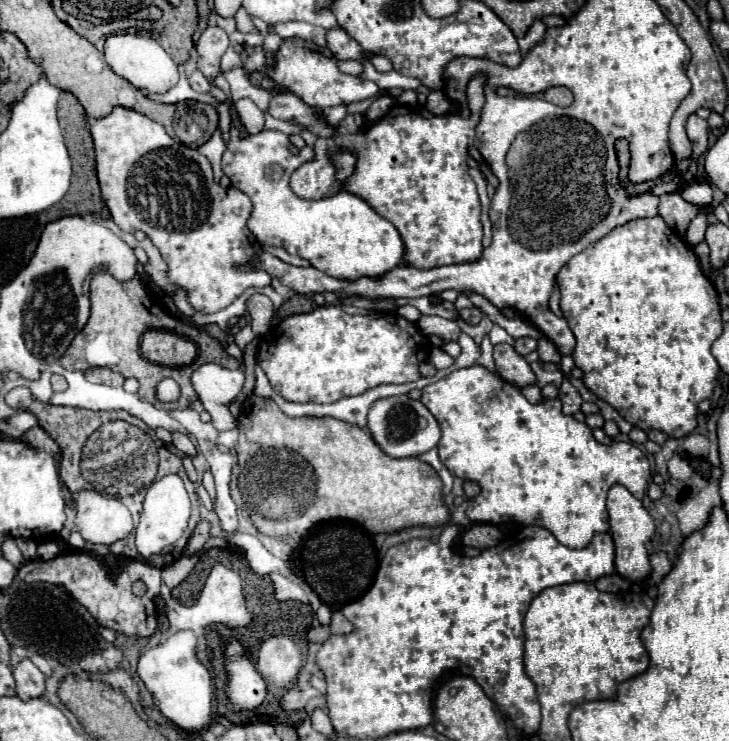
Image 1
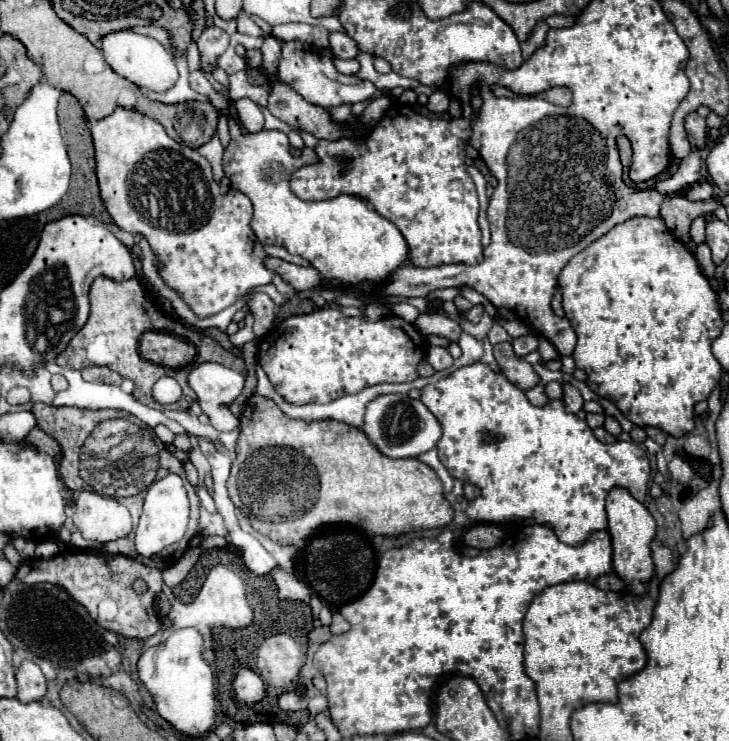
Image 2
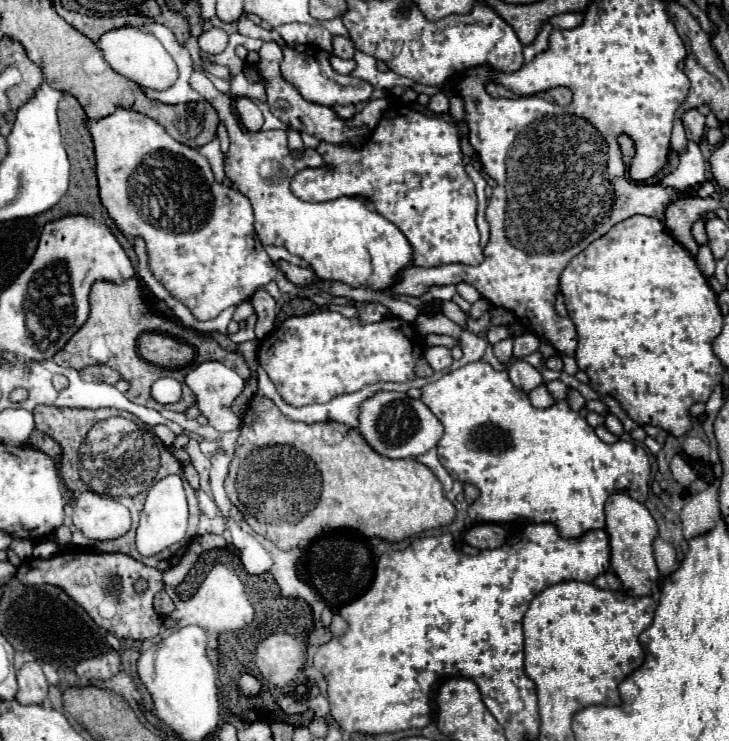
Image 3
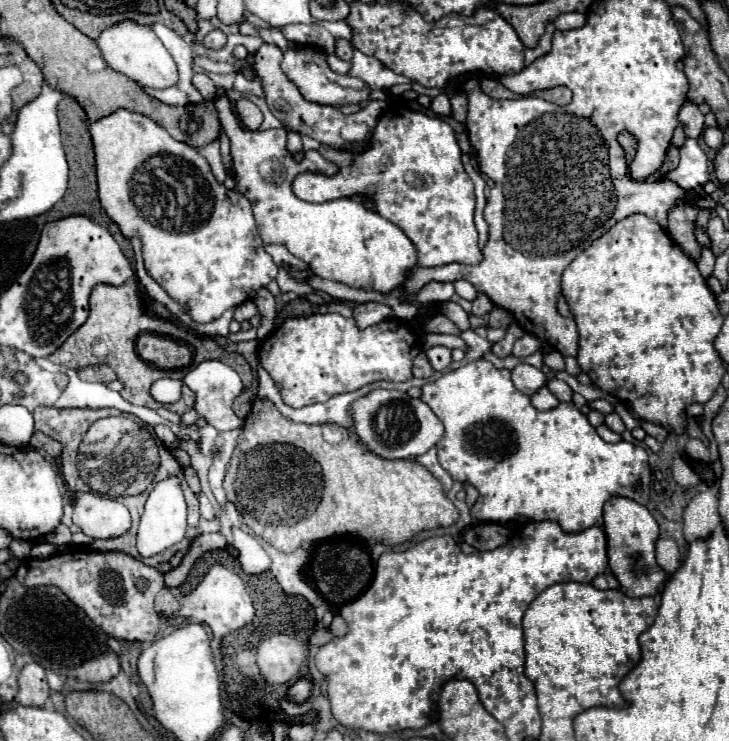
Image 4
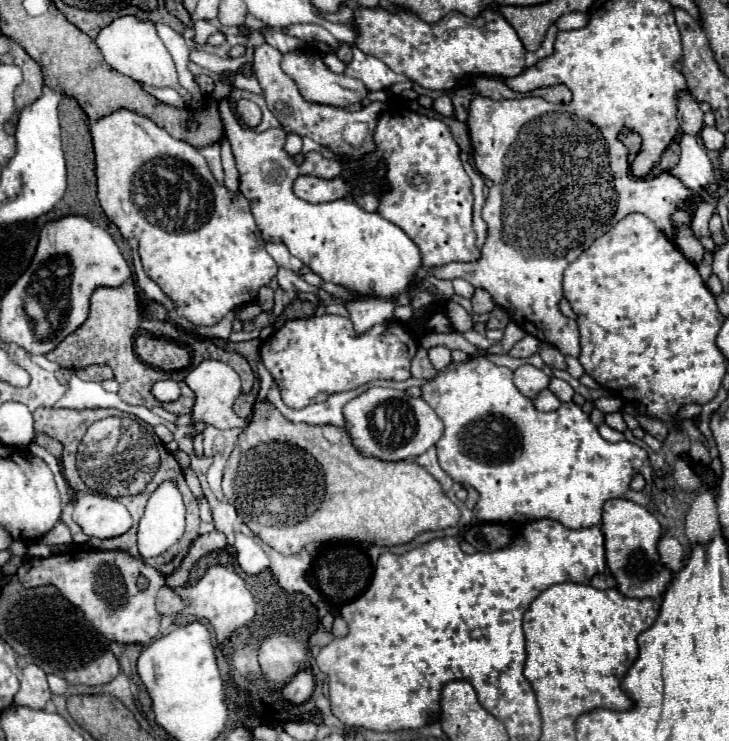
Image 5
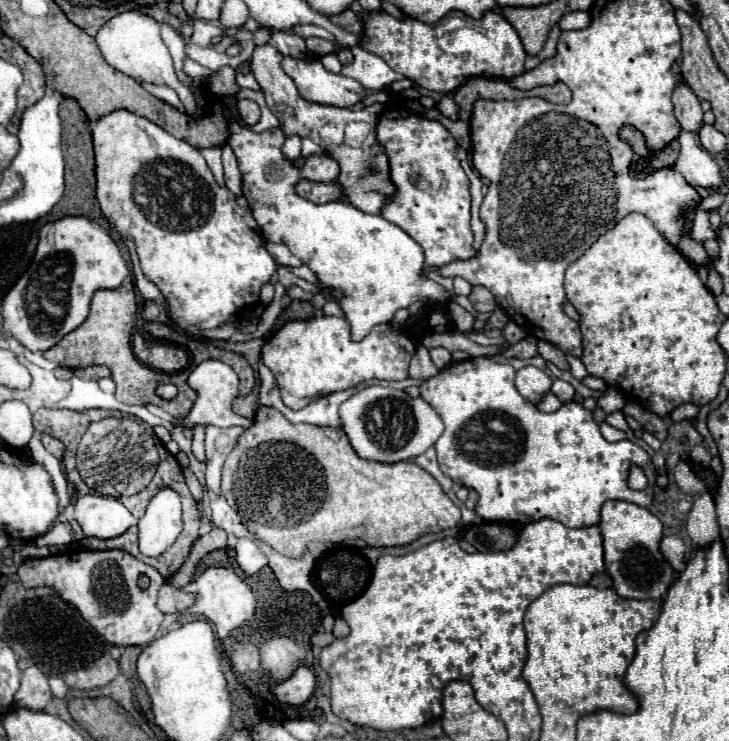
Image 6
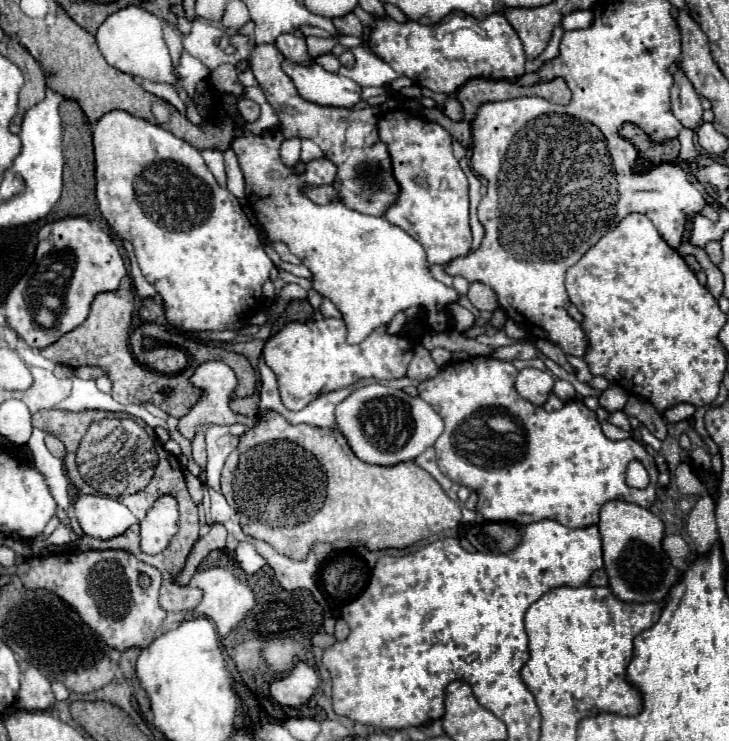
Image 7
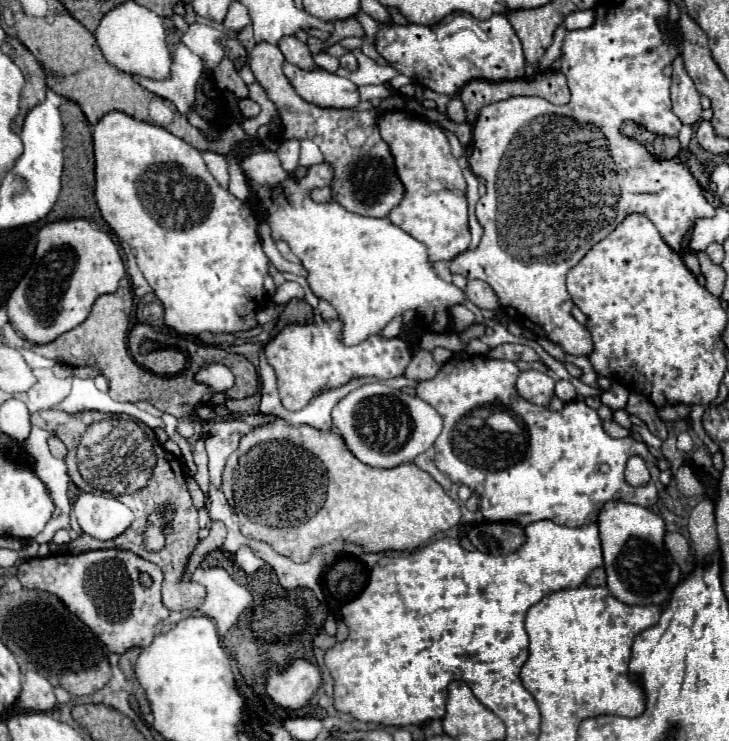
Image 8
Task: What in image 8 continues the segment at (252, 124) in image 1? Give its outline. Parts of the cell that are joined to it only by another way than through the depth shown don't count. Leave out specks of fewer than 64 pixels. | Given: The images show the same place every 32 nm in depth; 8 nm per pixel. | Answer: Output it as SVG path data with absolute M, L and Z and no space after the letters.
M244 98L244 100L240 100L240 112L244 116L248 116L248 118L256 118L260 113L260 106L254 100Z

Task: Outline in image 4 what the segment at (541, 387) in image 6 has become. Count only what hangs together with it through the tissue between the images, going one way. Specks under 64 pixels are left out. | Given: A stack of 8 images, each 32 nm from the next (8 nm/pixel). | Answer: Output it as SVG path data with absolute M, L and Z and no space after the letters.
M518 364L512 370L512 382L520 392L524 392L526 396L532 396L538 388L542 388L546 384L546 376L542 374L542 370L538 370L530 364Z

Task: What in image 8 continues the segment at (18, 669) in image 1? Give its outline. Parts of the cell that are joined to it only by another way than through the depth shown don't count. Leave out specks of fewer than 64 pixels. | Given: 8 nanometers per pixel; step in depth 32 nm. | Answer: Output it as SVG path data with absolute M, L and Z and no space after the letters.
M28 670L24 674L18 706L24 710L36 710L36 712L48 712L56 706L52 684L44 676L40 676L38 670Z

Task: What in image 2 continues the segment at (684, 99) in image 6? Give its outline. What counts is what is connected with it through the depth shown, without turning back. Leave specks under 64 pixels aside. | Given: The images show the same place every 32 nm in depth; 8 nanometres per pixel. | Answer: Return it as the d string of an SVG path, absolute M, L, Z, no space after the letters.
M696 112L688 114L686 118L686 134L688 134L688 140L694 148L702 150L706 146L706 136L708 136L708 126L706 126L706 120L702 116L698 116Z

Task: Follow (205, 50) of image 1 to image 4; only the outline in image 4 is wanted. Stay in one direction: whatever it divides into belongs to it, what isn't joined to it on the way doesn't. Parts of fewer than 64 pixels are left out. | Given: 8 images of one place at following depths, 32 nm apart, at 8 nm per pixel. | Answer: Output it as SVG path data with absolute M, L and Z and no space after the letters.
M212 30L212 32L208 32L208 34L200 40L200 44L202 44L204 48L210 48L210 50L220 50L220 48L224 48L224 44L226 44L226 34L224 34L222 30Z

